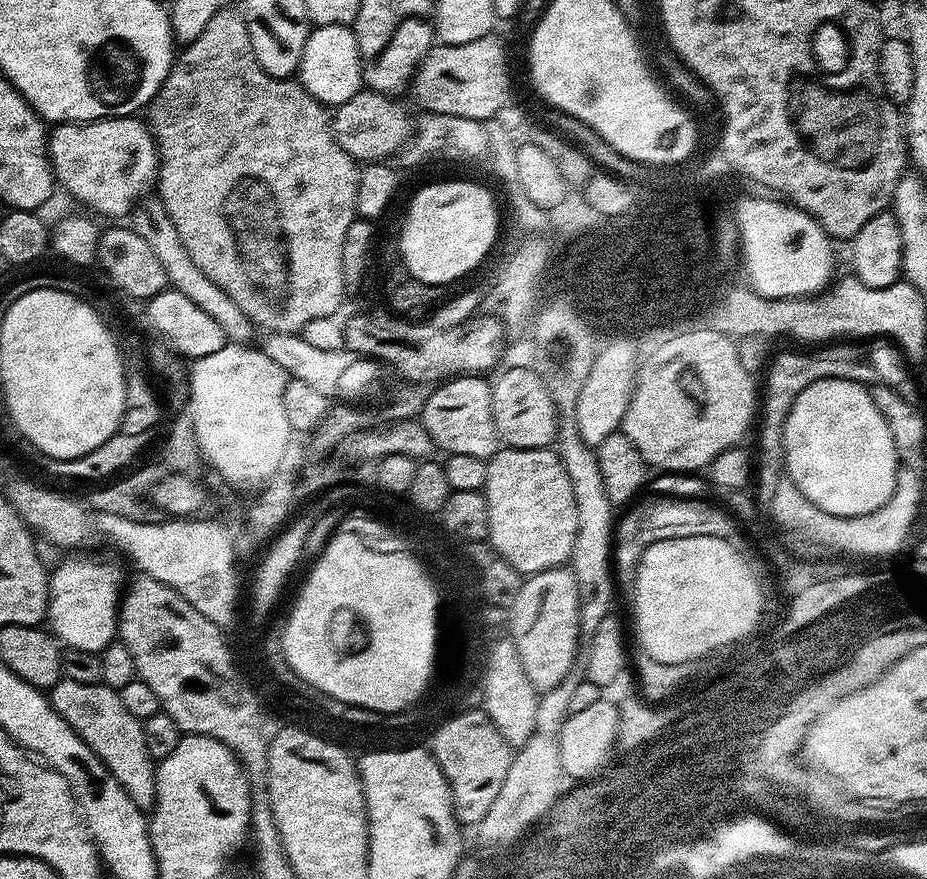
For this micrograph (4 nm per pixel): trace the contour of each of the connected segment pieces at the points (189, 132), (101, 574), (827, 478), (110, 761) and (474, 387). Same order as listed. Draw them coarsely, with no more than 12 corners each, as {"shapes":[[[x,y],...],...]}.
{"shapes":[[[239,11],[146,123],[190,258],[268,332],[346,297],[361,165]],[[72,554],[51,569],[47,627],[101,653],[118,636],[122,580]],[[859,380],[794,398],[786,476],[826,514],[877,511],[898,457]],[[61,678],[54,710],[134,806],[156,803],[142,721],[115,688]],[[456,375],[433,387],[422,423],[444,454],[498,450],[492,385]]]}

